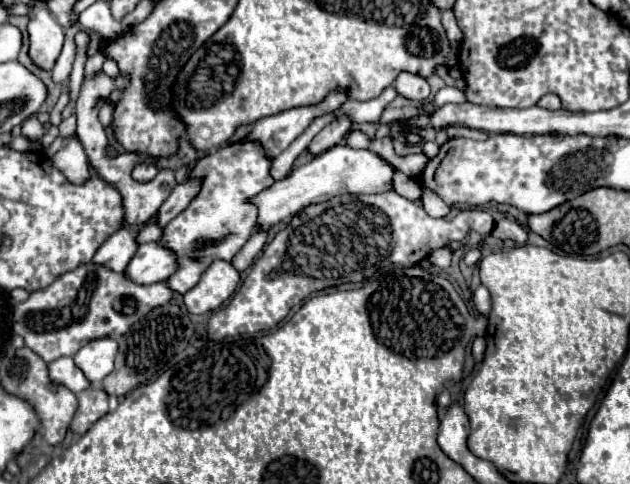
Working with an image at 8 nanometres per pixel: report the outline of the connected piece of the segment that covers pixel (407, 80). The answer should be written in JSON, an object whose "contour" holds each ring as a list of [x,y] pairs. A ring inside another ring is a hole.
{"contour":[[[407,71],[399,73],[399,77],[395,79],[395,91],[401,97],[407,97],[407,99],[413,99],[413,101],[421,101],[421,99],[429,97],[427,81],[423,77],[407,73]]]}

